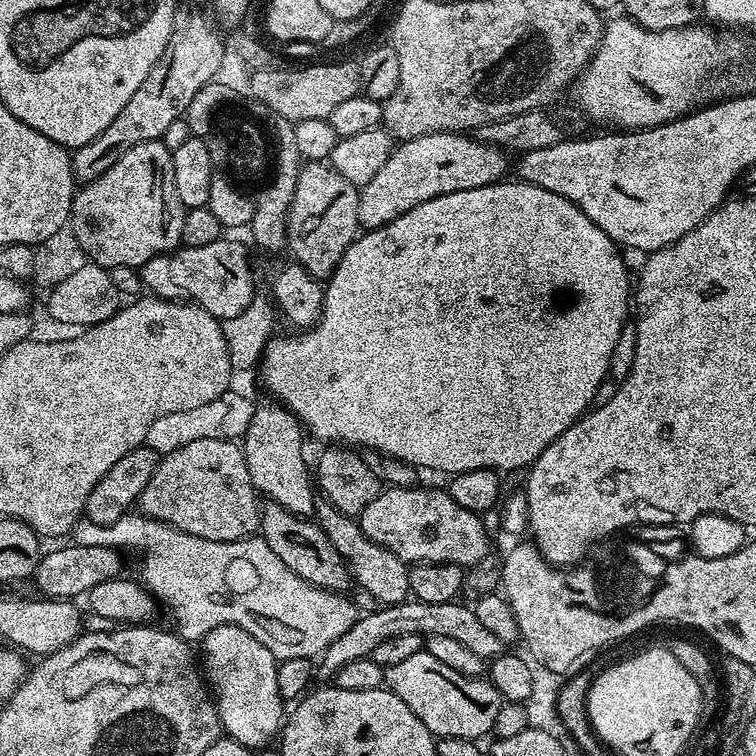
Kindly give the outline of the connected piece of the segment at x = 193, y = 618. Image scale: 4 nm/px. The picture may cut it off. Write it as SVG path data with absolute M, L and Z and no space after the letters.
M129 514L118 518L118 522L113 524L95 524L87 518L81 518L74 529L74 540L75 543L82 546L102 546L103 548L114 548L117 550L129 548L130 551L137 552L140 555L140 575L138 575L140 584L148 589L161 605L164 603L168 607L169 614L176 619L175 631L183 640L189 642L203 641L204 636L210 634L210 630L229 624L230 626L238 626L242 630L246 630L246 634L254 634L254 638L258 638L258 642L262 642L262 646L266 646L266 650L270 650L277 661L290 658L316 658L319 657L321 652L325 652L328 649L330 642L334 642L334 638L342 638L342 634L346 634L346 630L350 630L354 626L358 615L355 603L347 595L339 592L327 592L324 588L308 584L302 578L298 578L298 574L294 574L288 569L278 558L278 554L274 554L274 550L270 550L270 546L266 546L263 538L249 538L247 540L235 540L234 542L210 542L206 538L194 538L194 534L180 532L177 528L172 528L168 524L152 520L149 516Z

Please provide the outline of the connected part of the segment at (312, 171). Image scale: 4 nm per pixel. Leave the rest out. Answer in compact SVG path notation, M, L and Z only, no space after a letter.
M307 161L303 163L300 167L300 172L298 176L298 183L294 190L294 198L290 204L290 214L287 216L287 249L291 250L293 256L291 256L298 264L302 265L306 271L311 274L313 277L319 280L326 280L331 275L333 270L338 266L338 262L341 261L342 254L345 253L345 250L351 246L353 241L359 235L360 232L360 219L358 218L358 198L359 198L359 189L357 185L349 182L348 179L342 178L340 174L333 170L332 166L329 163L323 161Z

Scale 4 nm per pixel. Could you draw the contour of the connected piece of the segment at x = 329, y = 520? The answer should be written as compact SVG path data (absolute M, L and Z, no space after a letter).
M317 503L314 519L326 534L326 538L330 538L334 550L338 550L356 588L366 590L366 594L374 594L377 605L380 606L403 604L405 600L409 599L409 565L402 558L398 558L398 554L394 554L390 550L386 550L386 546L378 546L378 542L366 538L366 534L353 517L342 514L342 510L338 510L330 503Z

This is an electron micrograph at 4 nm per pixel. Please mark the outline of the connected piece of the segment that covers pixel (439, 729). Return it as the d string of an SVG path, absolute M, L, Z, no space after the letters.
M425 650L385 667L384 684L398 694L410 710L414 710L418 722L422 722L422 726L437 738L462 738L476 742L481 739L479 736L487 737L502 705L500 692L491 680L460 674L438 662Z

